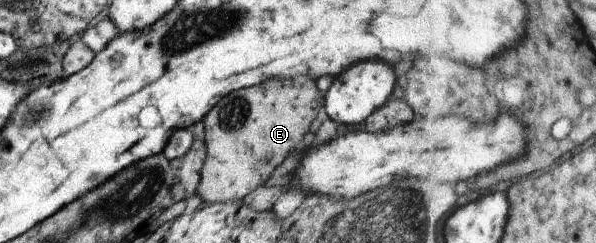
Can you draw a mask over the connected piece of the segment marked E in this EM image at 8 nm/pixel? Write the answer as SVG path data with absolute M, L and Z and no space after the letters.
M293 77L293 79L269 79L255 87L235 91L223 97L202 119L205 125L205 145L207 155L201 170L201 183L197 187L199 197L204 203L216 204L243 200L245 195L271 177L273 170L280 165L303 142L309 133L309 127L324 106L325 94L317 89L311 77Z

